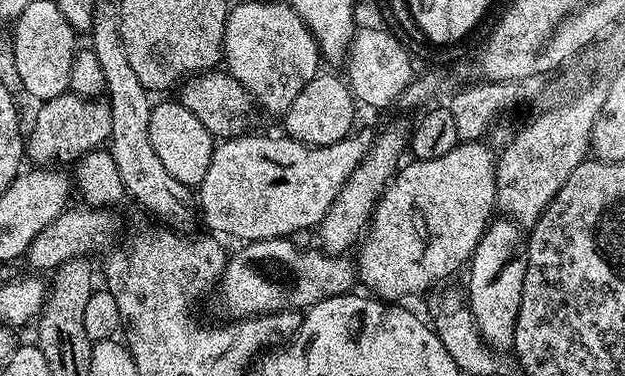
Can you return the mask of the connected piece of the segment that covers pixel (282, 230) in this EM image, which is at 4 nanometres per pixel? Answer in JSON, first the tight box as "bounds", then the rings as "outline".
{"bounds":[197,131,372,241],"outline":[[[358,131],[324,147],[310,147],[290,137],[270,139],[267,135],[252,133],[216,142],[215,152],[209,161],[209,173],[205,173],[197,188],[197,211],[201,223],[203,219],[204,225],[211,230],[208,232],[216,236],[232,235],[238,241],[295,237],[298,231],[318,228],[325,213],[329,213],[329,205],[337,201],[337,193],[341,193],[353,169],[363,163],[371,148],[372,132]]]}

